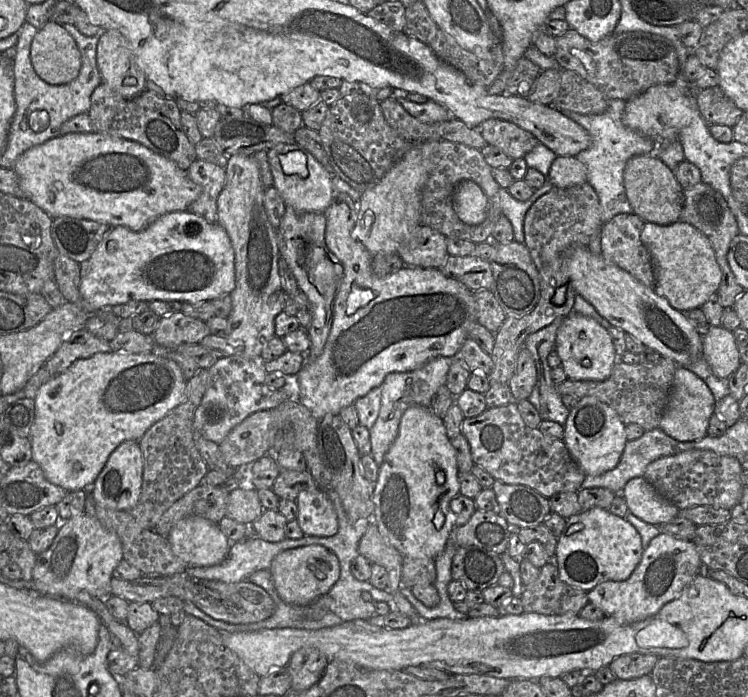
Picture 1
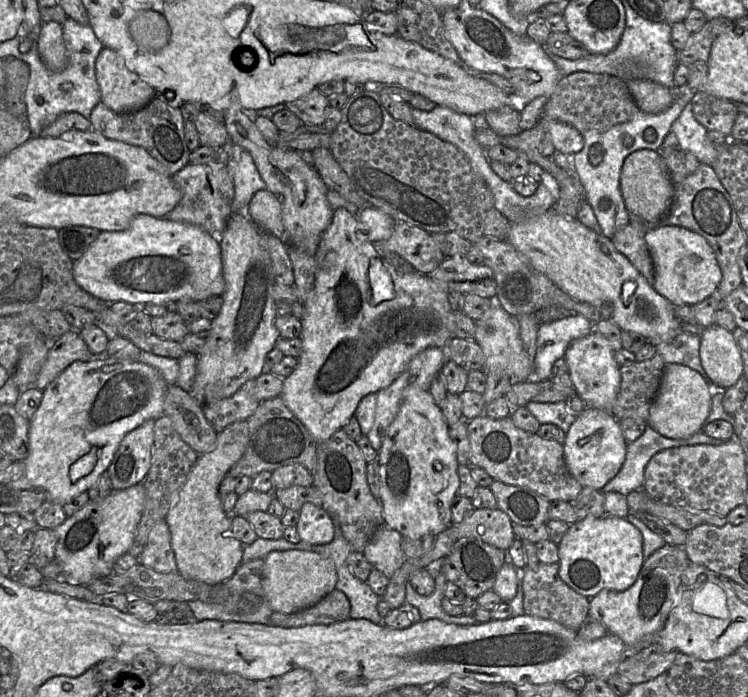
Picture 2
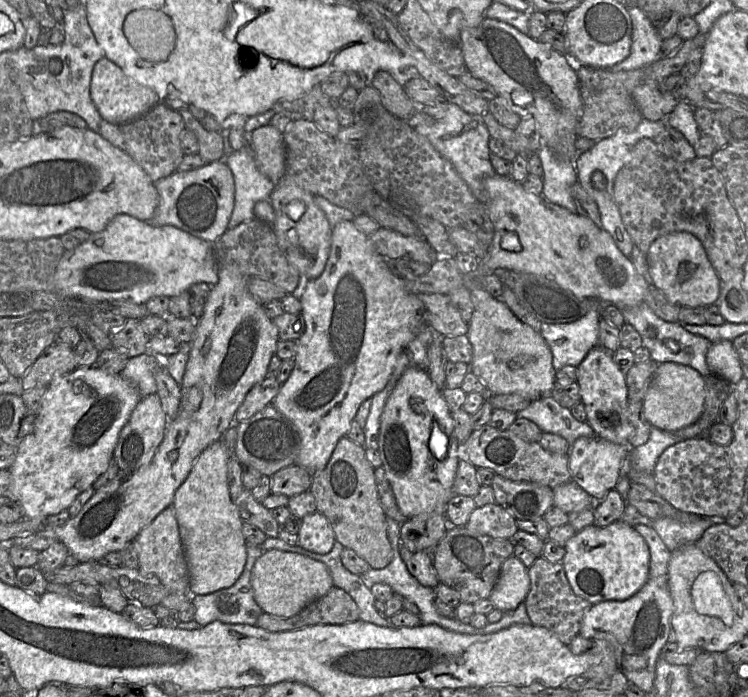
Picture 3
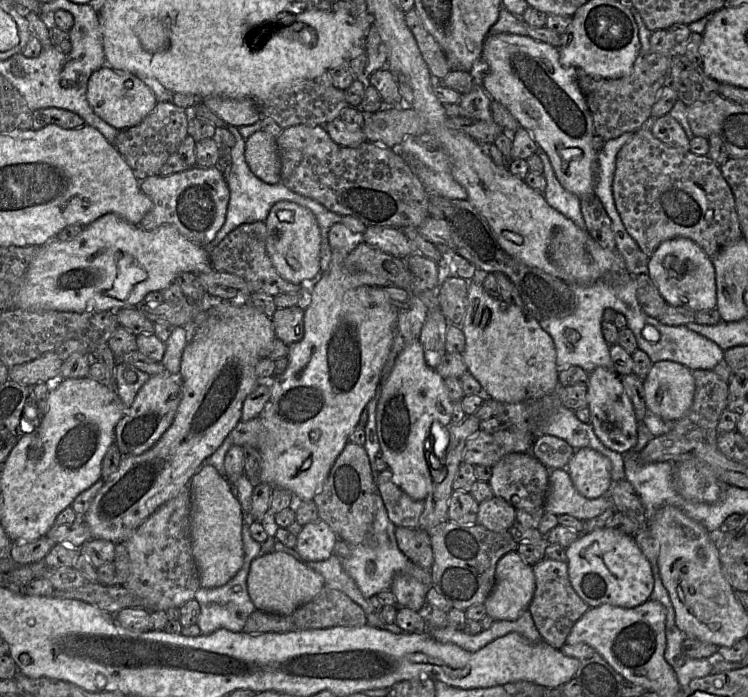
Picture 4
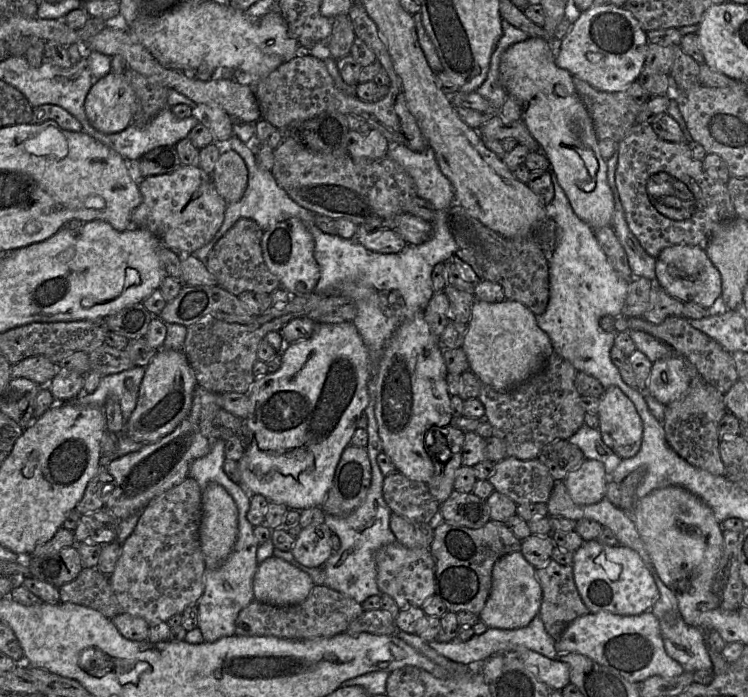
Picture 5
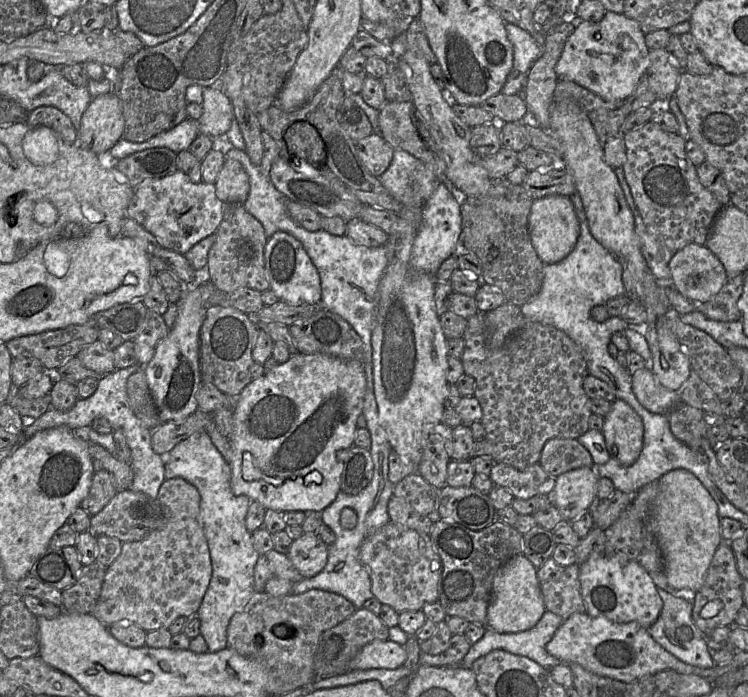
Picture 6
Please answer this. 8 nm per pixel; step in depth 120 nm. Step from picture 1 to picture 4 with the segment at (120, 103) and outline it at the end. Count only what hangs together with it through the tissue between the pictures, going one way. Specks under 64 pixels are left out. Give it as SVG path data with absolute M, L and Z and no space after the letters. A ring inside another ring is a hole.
M172 101L157 102L152 112L138 125L121 130L114 140L115 148L122 155L138 180L159 175L168 157L176 153L179 145L188 135L186 109Z

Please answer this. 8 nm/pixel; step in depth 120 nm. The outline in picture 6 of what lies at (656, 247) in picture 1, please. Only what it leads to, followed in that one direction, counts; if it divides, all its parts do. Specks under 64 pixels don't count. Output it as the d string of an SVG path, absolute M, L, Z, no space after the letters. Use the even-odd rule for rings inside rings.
M690 243L676 251L669 268L671 286L696 304L710 300L728 280L723 264L705 244Z

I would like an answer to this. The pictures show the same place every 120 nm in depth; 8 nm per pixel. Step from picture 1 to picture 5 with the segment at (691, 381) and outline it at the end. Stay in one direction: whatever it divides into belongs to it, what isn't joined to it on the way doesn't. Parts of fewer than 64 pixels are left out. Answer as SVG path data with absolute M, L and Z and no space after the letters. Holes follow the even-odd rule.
M675 355L659 359L652 364L646 394L667 405L682 397L690 381L684 357Z

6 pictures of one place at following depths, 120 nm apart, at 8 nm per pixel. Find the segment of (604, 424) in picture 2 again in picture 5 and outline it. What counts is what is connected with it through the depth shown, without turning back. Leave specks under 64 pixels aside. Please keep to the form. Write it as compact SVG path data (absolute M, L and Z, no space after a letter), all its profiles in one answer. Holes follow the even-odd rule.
M586 458L563 481L578 505L596 504L606 498L608 475L601 461Z

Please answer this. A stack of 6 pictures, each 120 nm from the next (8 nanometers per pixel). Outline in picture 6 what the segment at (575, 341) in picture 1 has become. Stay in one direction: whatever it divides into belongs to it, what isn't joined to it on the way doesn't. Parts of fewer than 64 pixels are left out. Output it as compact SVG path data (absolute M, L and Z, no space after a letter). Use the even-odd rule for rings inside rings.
M616 398L604 417L602 429L611 457L630 466L639 458L644 442L642 418L624 400Z

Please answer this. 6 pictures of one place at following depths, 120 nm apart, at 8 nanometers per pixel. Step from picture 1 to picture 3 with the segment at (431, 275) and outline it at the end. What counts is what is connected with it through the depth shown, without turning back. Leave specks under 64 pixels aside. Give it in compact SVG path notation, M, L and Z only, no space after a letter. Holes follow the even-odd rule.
M352 221L339 222L332 231L331 246L329 256L323 273L316 279L309 280L303 296L300 298L301 316L305 322L305 332L296 341L296 354L293 357L295 366L289 378L281 384L279 392L272 404L283 414L297 429L300 436L300 448L296 459L296 464L304 467L310 473L322 470L327 465L333 450L339 439L346 436L351 428L360 405L372 398L376 393L382 391L387 385L389 378L395 368L399 354L405 349L424 327L424 307L417 294L411 293L405 287L404 279L393 272L387 259L376 252L369 236L359 231Z

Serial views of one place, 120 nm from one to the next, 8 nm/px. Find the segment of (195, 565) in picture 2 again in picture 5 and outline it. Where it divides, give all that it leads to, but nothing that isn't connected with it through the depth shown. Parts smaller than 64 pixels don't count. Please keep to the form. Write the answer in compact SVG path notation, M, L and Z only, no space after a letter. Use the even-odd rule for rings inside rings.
M211 482L202 491L202 518L199 528L201 550L206 569L217 569L233 550L238 535L238 509L233 498L218 483Z

